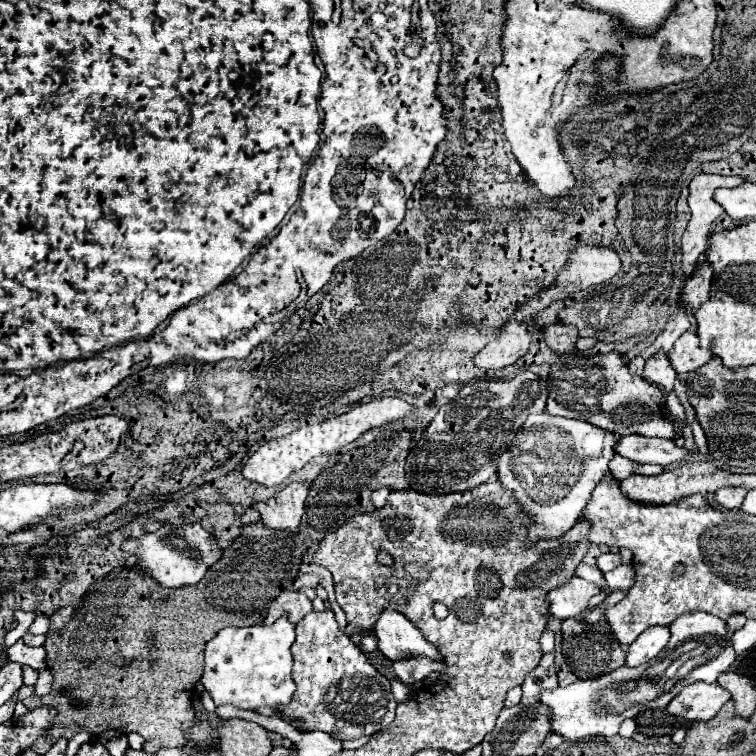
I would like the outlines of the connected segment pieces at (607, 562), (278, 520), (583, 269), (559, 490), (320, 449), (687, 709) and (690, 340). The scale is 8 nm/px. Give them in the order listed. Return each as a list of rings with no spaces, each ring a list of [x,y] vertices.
[[[606,552],[606,554],[602,554],[602,556],[598,558],[598,568],[600,568],[602,572],[614,570],[614,568],[616,568],[616,566],[620,566],[620,564],[622,564],[622,558],[620,558],[620,554]]]
[[[294,482],[294,484],[288,484],[274,498],[254,504],[254,508],[260,512],[262,522],[268,528],[296,534],[300,528],[302,514],[306,510],[304,506],[306,496],[308,496],[308,486]]]
[[[578,246],[570,256],[570,264],[558,274],[558,280],[544,292],[538,292],[534,298],[538,298],[540,308],[550,306],[554,302],[572,298],[572,294],[580,290],[602,284],[604,280],[614,278],[618,272],[620,258],[616,252],[602,246]]]
[[[532,414],[520,428],[520,432],[514,436],[508,450],[498,460],[498,478],[504,484],[504,488],[512,490],[522,504],[524,510],[528,510],[530,516],[534,516],[536,524],[528,532],[528,544],[534,544],[540,538],[560,538],[572,524],[582,516],[596,484],[610,472],[608,464],[614,458],[614,444],[620,440],[612,432],[604,432],[602,428],[596,428],[584,420],[570,420],[570,418],[558,418],[550,414]]]
[[[384,396],[384,398],[362,402],[342,416],[334,416],[330,420],[316,424],[316,426],[304,426],[286,438],[276,438],[276,440],[264,442],[250,456],[250,460],[244,464],[242,474],[244,474],[244,478],[258,482],[262,486],[268,486],[268,488],[280,486],[292,472],[304,468],[312,458],[320,456],[320,454],[334,454],[340,448],[344,448],[346,444],[352,444],[354,440],[358,440],[364,432],[374,430],[374,428],[382,428],[382,426],[396,422],[396,420],[404,420],[412,412],[414,412],[414,406],[398,396]]]
[[[694,682],[676,694],[676,698],[666,706],[666,712],[690,722],[710,720],[728,700],[730,692],[724,690],[718,682]]]
[[[684,332],[684,336],[680,336],[680,340],[676,340],[674,350],[668,354],[672,368],[678,374],[688,374],[694,372],[696,368],[700,368],[702,364],[706,364],[712,354],[704,352],[698,344],[698,336],[694,332]]]

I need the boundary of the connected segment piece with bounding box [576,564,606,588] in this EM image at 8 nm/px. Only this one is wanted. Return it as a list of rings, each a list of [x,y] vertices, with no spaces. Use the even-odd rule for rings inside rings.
[[[580,564],[576,568],[576,576],[584,578],[584,580],[592,580],[594,584],[598,584],[600,588],[606,588],[606,582],[602,578],[602,572],[596,568],[596,566],[586,566],[586,564]]]

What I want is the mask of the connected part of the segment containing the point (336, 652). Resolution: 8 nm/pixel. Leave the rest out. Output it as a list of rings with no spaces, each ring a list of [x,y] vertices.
[[[324,608],[322,612],[310,612],[296,624],[296,642],[292,644],[294,654],[294,680],[296,680],[296,696],[290,700],[288,708],[280,708],[282,714],[288,718],[298,718],[304,722],[304,730],[322,730],[332,734],[340,740],[356,740],[360,736],[376,734],[384,728],[388,728],[394,720],[396,712],[396,700],[390,690],[390,682],[368,662],[364,652],[338,628],[334,614],[330,608]]]

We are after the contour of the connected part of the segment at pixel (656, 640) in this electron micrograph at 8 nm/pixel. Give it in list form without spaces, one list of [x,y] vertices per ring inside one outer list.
[[[652,626],[644,630],[630,646],[628,646],[628,656],[626,664],[628,666],[640,666],[652,660],[666,644],[668,644],[668,626]]]

